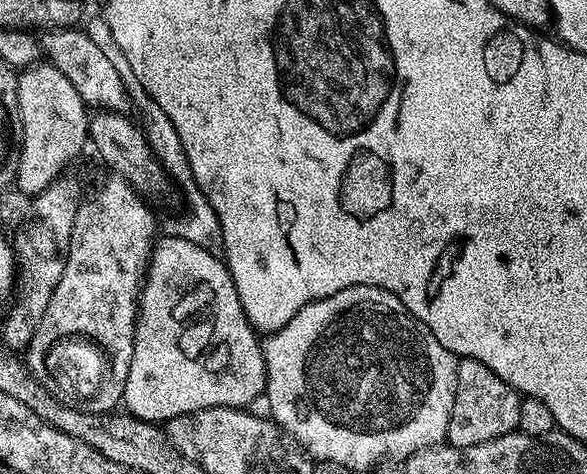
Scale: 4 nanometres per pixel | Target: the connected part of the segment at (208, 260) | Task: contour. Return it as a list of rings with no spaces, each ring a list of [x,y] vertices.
[[[160,237],[151,247],[151,258],[139,292],[133,360],[125,380],[122,405],[134,418],[156,424],[166,424],[170,418],[210,406],[250,407],[250,402],[266,391],[267,369],[260,335],[241,308],[226,261],[206,246],[166,237]]]

